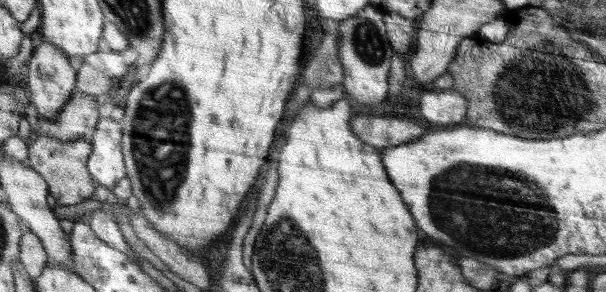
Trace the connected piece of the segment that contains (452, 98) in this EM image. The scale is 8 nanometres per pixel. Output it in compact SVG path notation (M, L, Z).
M427 88L420 93L419 99L420 115L428 121L446 125L446 123L460 123L466 117L466 98L452 89Z

